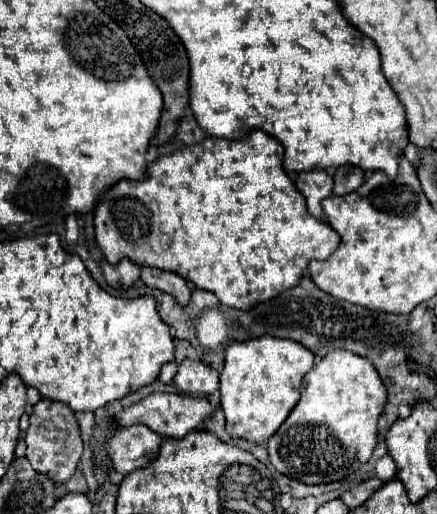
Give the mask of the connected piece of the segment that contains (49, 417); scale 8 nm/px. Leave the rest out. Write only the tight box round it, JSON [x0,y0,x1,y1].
[26,399,84,483]

